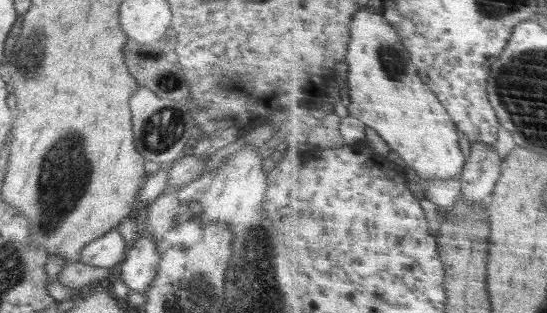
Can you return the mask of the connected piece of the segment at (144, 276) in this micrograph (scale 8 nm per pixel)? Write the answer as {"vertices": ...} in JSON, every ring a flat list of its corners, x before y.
{"vertices":[[143,226,135,245,126,251,126,258,121,262,120,274,127,287,143,295,155,279,160,266,156,243,153,243,146,231,147,227]]}

